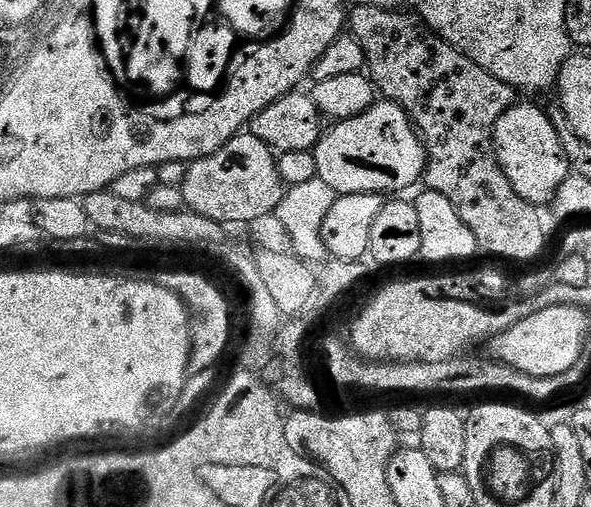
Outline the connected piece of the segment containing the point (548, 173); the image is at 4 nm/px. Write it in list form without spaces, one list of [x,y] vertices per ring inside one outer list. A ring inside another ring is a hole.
[[[516,102],[500,117],[495,126],[495,152],[499,158],[509,185],[517,189],[525,201],[536,205],[550,204],[557,189],[572,174],[573,168],[565,149],[561,145],[559,130],[553,125],[550,114],[531,103]]]

